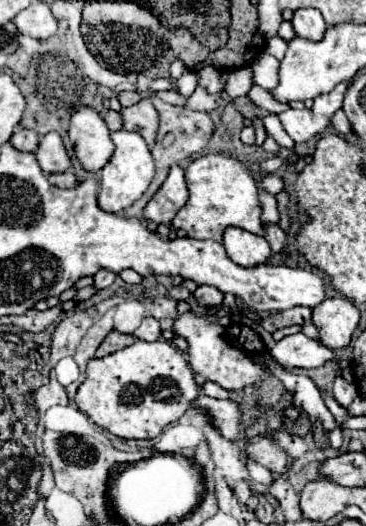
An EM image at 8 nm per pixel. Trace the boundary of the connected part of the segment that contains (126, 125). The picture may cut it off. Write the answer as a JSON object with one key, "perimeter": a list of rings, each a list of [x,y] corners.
{"perimeter":[[[141,99],[139,103],[125,107],[121,111],[121,117],[123,117],[123,129],[139,133],[147,141],[147,145],[155,143],[155,133],[159,127],[159,113],[151,105],[149,99]]]}

